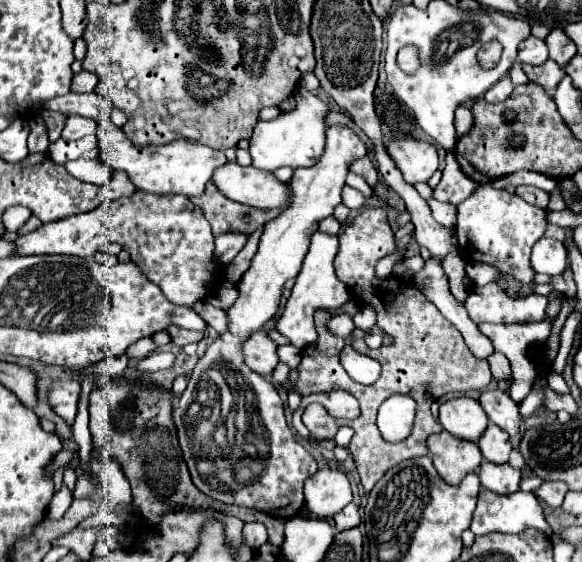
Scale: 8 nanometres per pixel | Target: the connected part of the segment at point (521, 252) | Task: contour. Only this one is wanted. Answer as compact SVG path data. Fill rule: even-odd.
M482 184L464 202L458 204L456 236L460 252L472 262L488 262L498 270L512 274L516 280L522 282L520 296L528 296L532 292L530 284L534 276L534 270L530 268L530 250L546 230L544 216L546 210L530 206L518 194L496 190L492 184ZM538 228L542 228L542 232L538 232Z

